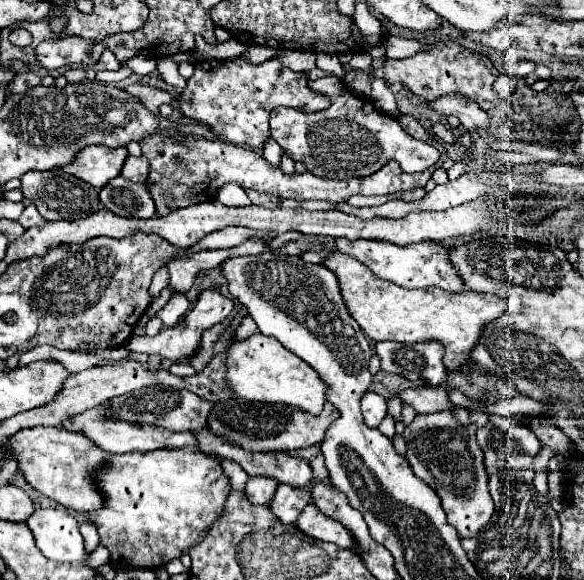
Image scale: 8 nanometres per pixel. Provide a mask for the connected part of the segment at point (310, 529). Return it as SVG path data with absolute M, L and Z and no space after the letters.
M308 503L306 509L300 513L298 523L294 523L304 535L318 539L318 541L326 541L326 543L334 543L338 547L344 549L352 549L354 551L354 539L350 535L348 529L342 529L342 525L326 515L322 515L322 511Z

